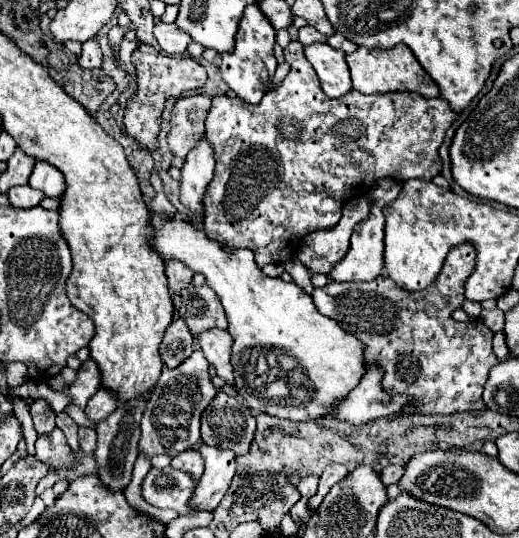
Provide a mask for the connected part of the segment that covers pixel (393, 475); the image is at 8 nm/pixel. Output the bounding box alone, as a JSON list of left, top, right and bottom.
[380,465,404,485]

